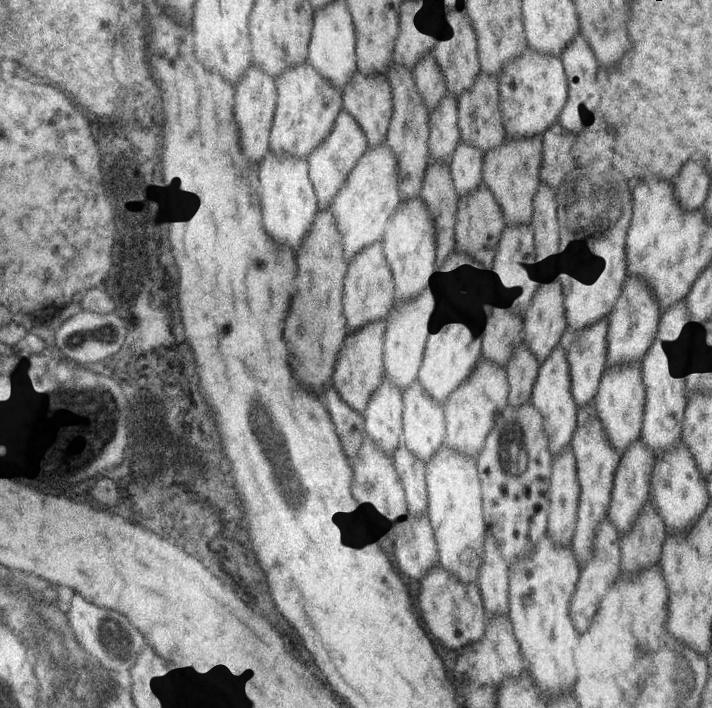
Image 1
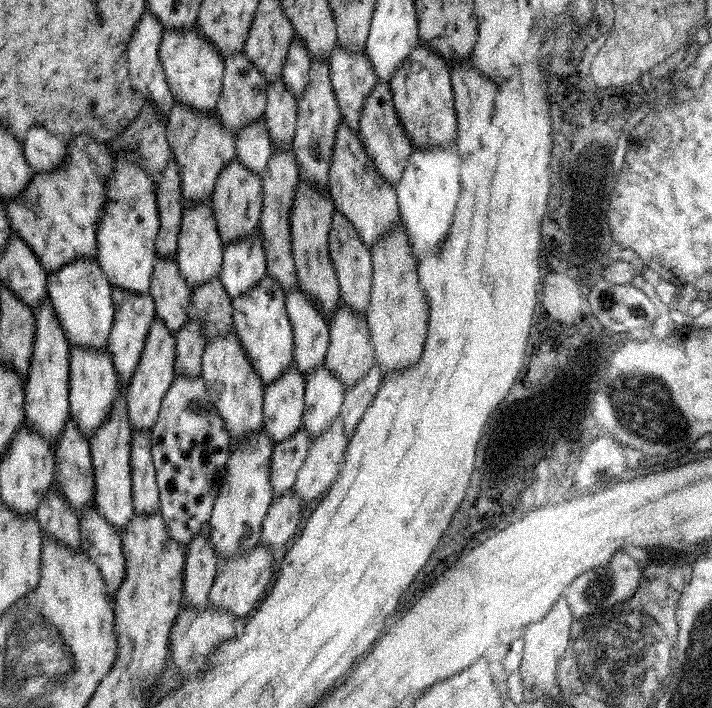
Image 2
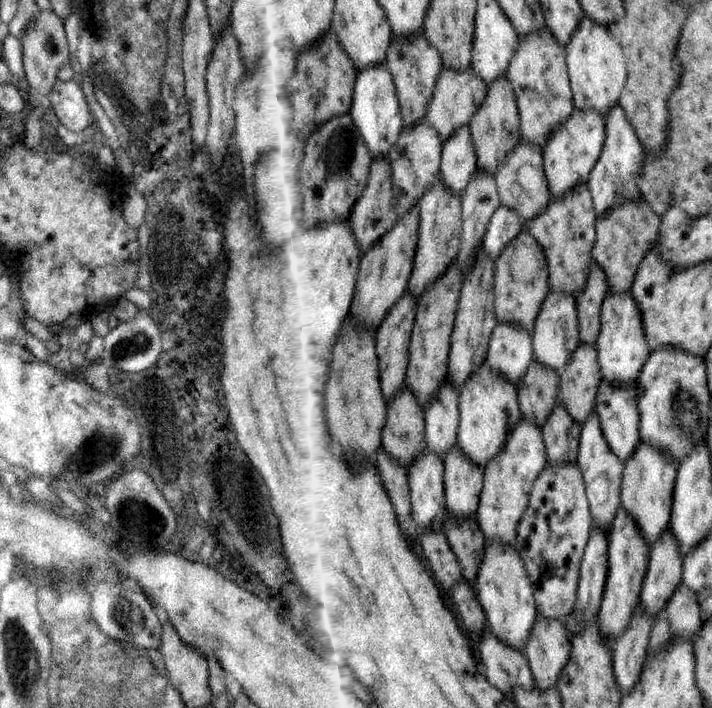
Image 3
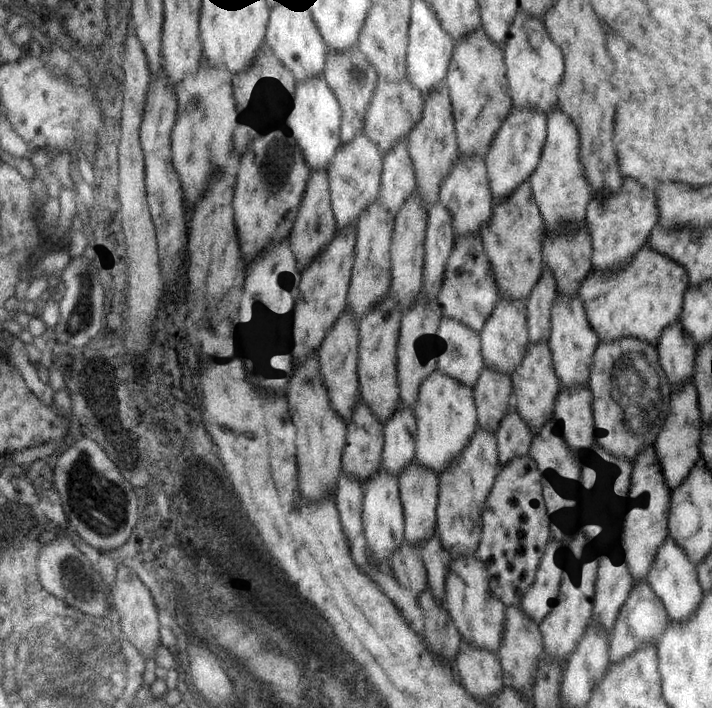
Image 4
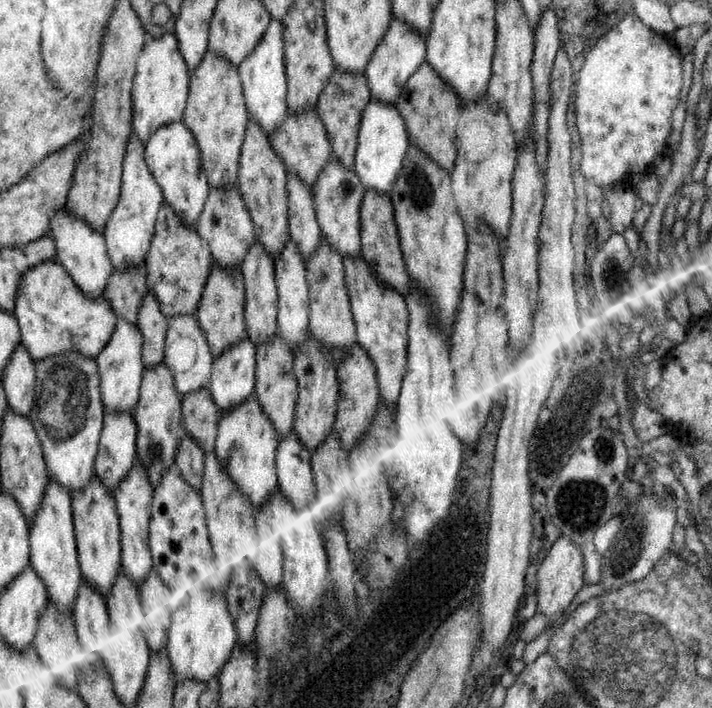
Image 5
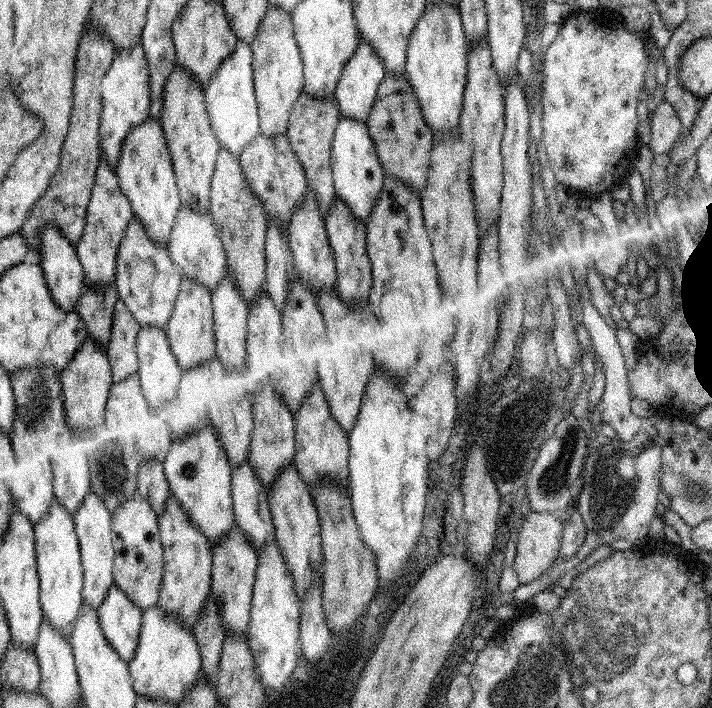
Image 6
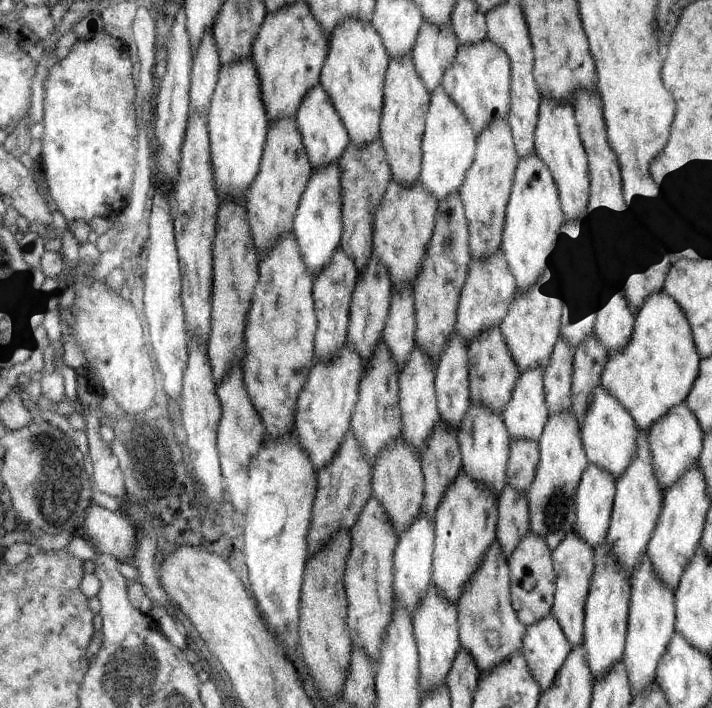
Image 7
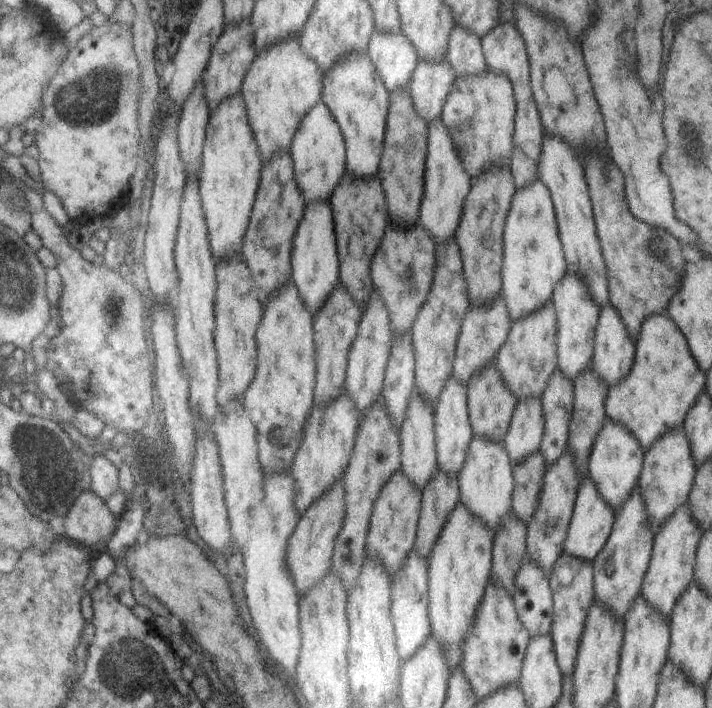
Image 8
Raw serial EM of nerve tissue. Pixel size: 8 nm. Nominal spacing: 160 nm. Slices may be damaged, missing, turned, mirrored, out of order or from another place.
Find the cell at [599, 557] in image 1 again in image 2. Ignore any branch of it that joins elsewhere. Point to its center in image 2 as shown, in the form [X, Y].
[102, 543]

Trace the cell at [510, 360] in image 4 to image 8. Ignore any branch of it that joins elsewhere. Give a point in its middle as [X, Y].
[524, 436]

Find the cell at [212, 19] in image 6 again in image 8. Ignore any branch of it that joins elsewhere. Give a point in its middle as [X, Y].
[480, 113]

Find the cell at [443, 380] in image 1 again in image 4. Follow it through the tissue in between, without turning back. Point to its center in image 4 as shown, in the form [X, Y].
[445, 410]

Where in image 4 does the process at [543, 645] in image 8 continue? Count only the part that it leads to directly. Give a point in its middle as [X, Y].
[539, 602]

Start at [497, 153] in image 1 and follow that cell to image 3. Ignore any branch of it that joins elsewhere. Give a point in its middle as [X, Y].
[566, 228]

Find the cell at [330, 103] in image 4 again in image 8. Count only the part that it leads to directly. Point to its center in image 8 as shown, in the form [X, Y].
[317, 262]

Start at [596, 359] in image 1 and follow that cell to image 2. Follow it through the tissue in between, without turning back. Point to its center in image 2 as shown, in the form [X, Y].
[126, 341]

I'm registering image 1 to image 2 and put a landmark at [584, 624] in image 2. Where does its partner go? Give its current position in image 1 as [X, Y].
[113, 652]

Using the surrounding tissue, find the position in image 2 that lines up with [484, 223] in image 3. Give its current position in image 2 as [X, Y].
[275, 170]

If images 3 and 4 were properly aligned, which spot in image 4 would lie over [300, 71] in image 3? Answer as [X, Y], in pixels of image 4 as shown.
[238, 54]

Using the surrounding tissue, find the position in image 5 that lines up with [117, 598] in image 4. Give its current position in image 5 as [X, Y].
[568, 592]

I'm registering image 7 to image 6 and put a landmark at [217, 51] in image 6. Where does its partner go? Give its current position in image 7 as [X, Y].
[466, 67]

